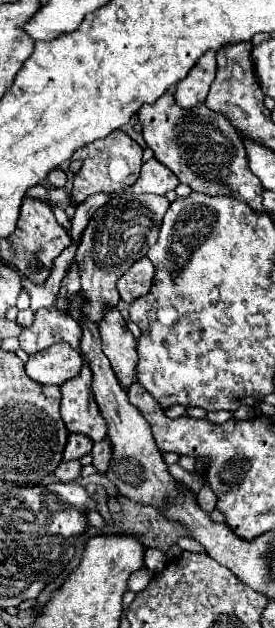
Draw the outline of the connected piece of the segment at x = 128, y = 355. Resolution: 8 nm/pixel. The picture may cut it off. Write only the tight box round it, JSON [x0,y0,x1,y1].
[99,309,137,389]

